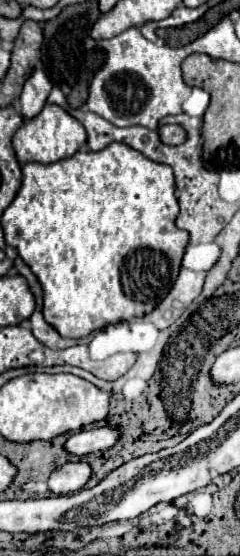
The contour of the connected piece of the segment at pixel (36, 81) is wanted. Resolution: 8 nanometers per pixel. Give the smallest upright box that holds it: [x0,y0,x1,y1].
[20,69,52,119]

